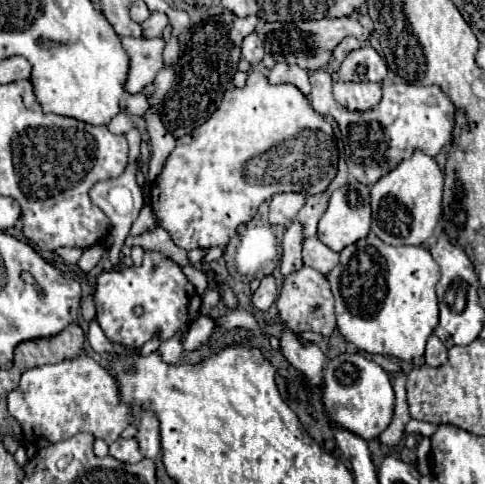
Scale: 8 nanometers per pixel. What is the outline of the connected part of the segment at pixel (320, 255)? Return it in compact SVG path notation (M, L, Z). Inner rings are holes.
M307 237L303 239L301 245L303 245L303 265L313 267L323 275L327 275L339 263L339 255L331 251L327 245L323 245L317 237Z

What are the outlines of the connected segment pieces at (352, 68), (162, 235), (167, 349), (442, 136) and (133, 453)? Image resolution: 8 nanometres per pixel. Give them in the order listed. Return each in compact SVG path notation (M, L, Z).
M371 45L351 51L339 67L339 79L343 79L343 81L381 83L385 79L385 75L387 75L387 65Z
M155 227L151 233L143 233L140 236L127 236L125 245L127 247L139 245L139 247L147 249L147 251L159 251L159 253L163 253L165 257L173 259L179 265L187 265L189 263L187 261L187 251L181 249L181 247L177 247L171 241L169 233L165 229L161 229L161 227Z
M185 327L185 331L181 331L181 335L173 335L173 339L165 339L165 341L161 343L159 351L161 351L161 355L163 355L163 359L165 359L167 363L177 363L177 361L181 361L185 335L187 335L187 327Z
M323 69L311 73L311 105L321 115L331 115L343 133L345 159L349 173L363 185L373 185L379 177L389 173L401 159L413 155L413 147L423 149L435 157L453 137L455 107L439 87L421 87L407 83L383 83L383 97L377 107L369 111L349 111L341 107L331 93L331 75Z
M117 439L109 447L109 455L119 459L119 461L123 461L123 463L139 463L143 459L135 439Z

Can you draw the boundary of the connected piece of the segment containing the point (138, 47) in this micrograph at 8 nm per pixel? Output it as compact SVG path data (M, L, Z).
M123 39L129 55L129 73L125 81L127 93L141 93L163 67L163 39Z

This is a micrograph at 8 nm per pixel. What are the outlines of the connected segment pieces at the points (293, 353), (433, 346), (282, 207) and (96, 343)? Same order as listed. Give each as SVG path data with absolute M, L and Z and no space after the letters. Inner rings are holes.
M285 327L281 335L281 353L299 373L323 389L325 353L315 343L299 343L299 337Z
M433 333L427 339L427 349L425 349L425 363L431 367L437 367L441 363L445 363L447 359L447 347L441 343L441 339L437 339L437 335Z
M301 193L273 195L273 199L269 203L269 223L271 225L289 225L303 205L305 205L305 195L301 195Z
M93 319L89 321L89 331L87 331L87 339L91 343L91 347L97 351L97 353L109 353L113 349L113 345L107 341L105 333L101 331L99 323Z

